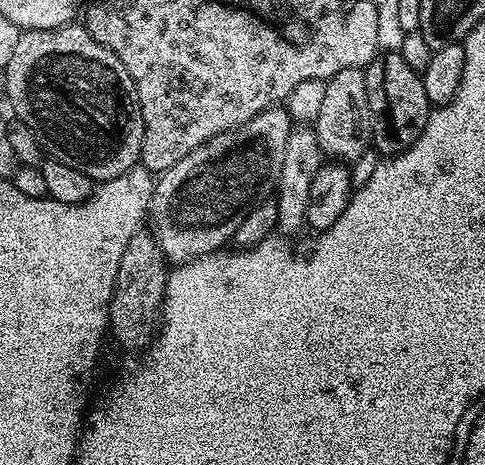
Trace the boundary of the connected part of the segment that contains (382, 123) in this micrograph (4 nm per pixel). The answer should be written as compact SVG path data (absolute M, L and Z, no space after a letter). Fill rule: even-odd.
M387 52L387 90L383 94L367 94L369 115L373 117L376 129L383 137L378 137L375 146L382 150L382 155L402 154L423 132L431 113L431 104L427 100L427 88L423 88L423 80L419 71L411 68L399 52Z

